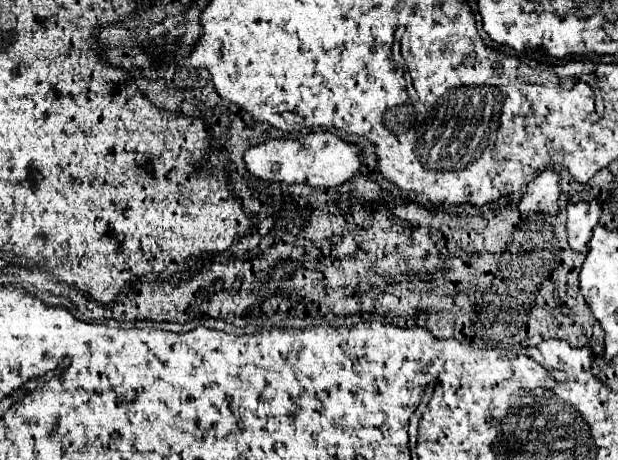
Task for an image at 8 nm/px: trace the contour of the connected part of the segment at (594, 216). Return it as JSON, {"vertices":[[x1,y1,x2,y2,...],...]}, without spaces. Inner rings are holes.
{"vertices":[[597,199,567,203,567,213,569,213,567,217,569,245,585,255,589,251,591,229,599,223,601,217,601,203,597,203]]}

